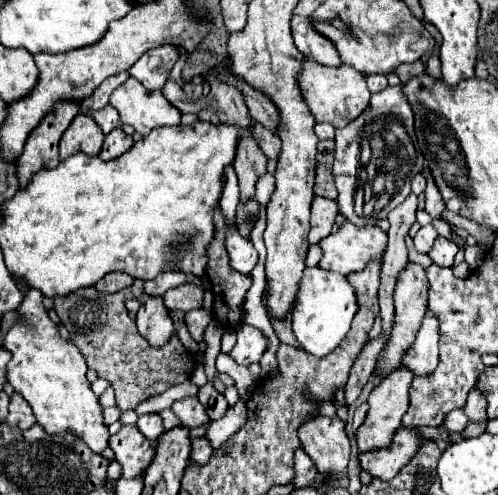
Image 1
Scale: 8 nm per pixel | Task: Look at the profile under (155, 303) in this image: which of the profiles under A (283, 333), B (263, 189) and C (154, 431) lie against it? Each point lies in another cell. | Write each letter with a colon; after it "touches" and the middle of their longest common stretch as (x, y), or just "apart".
A: apart
B: apart
C: apart

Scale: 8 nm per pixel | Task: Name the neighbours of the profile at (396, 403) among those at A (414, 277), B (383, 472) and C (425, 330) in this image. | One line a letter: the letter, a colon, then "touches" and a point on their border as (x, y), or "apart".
A: touches (391, 371)
B: touches (385, 446)
C: touches (409, 369)

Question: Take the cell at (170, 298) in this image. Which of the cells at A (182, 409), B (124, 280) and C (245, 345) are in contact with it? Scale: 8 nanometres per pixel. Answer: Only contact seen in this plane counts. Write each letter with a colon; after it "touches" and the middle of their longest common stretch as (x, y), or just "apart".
A: apart
B: apart
C: apart

